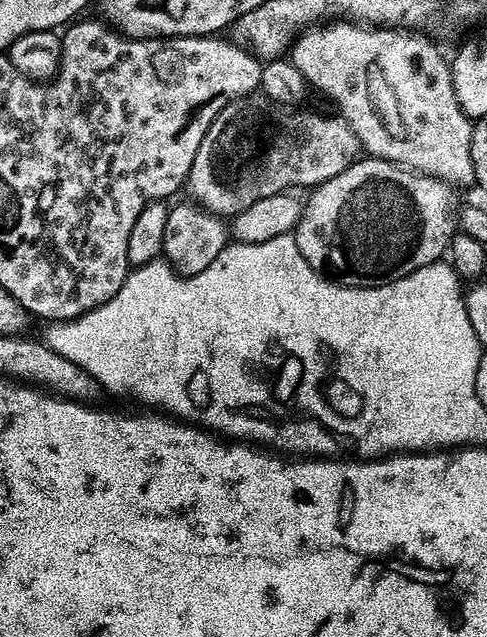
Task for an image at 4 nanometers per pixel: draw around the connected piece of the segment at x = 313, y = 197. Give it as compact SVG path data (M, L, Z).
M359 157L340 176L313 187L309 194L298 227L292 231L300 256L318 273L344 286L387 286L400 280L421 266L439 261L449 251L450 237L456 232L460 201L455 187L379 158Z

